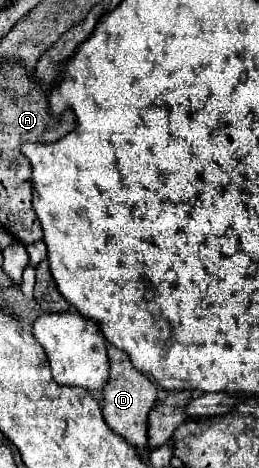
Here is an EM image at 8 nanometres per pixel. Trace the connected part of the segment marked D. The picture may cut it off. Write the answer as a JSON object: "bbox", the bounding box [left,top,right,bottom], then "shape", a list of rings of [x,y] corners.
{"bbox":[101,345,157,449],"shape":[[[107,345],[107,357],[109,357],[109,379],[103,387],[103,409],[101,409],[103,419],[125,441],[135,445],[137,449],[143,449],[147,447],[147,413],[151,411],[157,399],[157,387],[131,365],[129,355],[125,351]]]}

